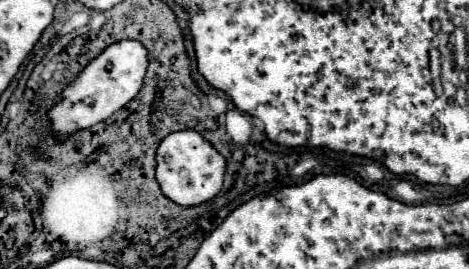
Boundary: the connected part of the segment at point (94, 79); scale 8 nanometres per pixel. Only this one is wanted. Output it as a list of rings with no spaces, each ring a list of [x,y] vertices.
[[[125,39],[109,45],[97,59],[93,59],[81,75],[63,91],[61,103],[57,103],[49,117],[59,137],[69,137],[79,129],[87,129],[99,121],[105,121],[115,111],[125,107],[141,89],[149,65],[149,53],[141,41]]]

